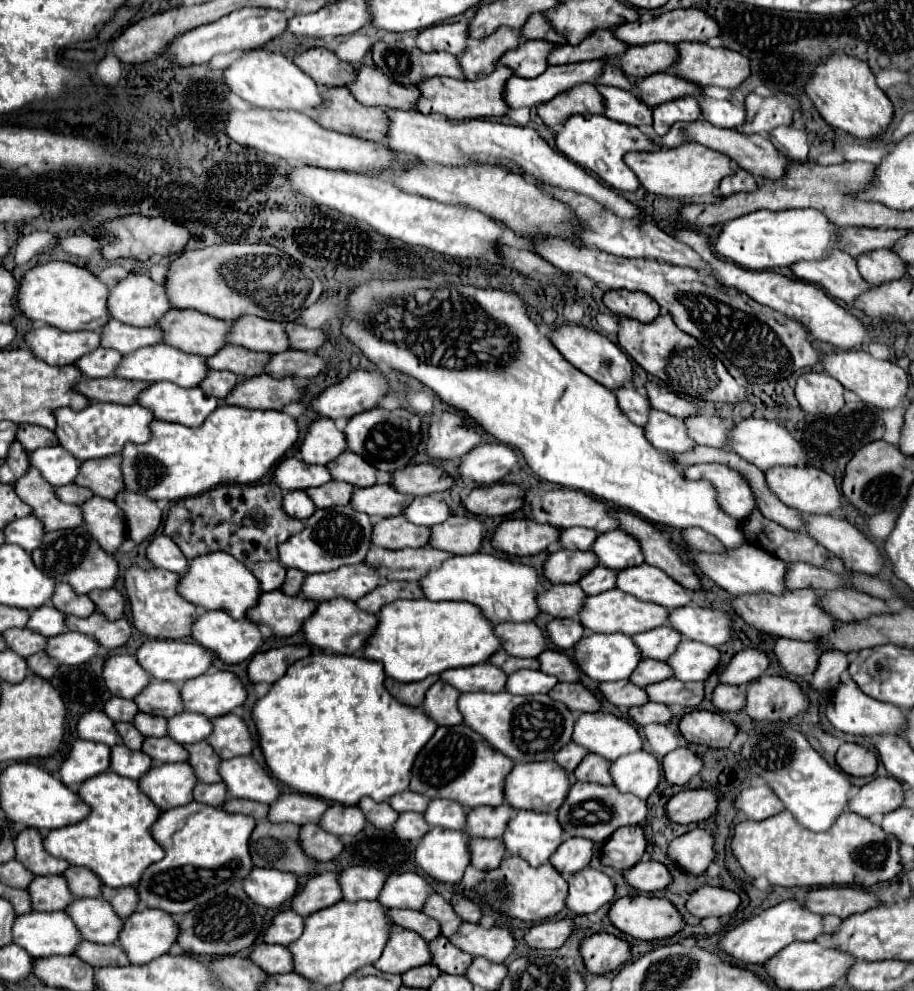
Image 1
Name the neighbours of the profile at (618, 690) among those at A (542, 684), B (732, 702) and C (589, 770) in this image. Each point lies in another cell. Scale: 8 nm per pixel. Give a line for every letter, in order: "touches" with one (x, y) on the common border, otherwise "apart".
A: apart
B: apart
C: apart

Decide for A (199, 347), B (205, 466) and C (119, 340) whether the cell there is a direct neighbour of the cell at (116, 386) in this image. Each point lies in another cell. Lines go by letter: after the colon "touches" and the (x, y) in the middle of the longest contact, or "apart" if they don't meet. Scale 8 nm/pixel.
A: apart
B: apart
C: apart

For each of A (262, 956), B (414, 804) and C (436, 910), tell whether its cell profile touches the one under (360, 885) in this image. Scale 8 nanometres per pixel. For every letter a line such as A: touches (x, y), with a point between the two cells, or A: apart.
A: apart
B: apart
C: apart

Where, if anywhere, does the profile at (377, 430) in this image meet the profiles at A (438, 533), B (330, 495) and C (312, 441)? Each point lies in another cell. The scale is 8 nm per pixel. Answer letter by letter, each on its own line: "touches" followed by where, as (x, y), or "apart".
A: apart
B: apart
C: touches (346, 439)

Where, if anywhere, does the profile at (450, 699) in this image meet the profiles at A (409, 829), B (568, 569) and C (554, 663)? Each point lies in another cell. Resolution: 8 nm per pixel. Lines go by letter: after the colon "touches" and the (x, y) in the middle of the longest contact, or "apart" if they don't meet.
A: apart
B: apart
C: apart

